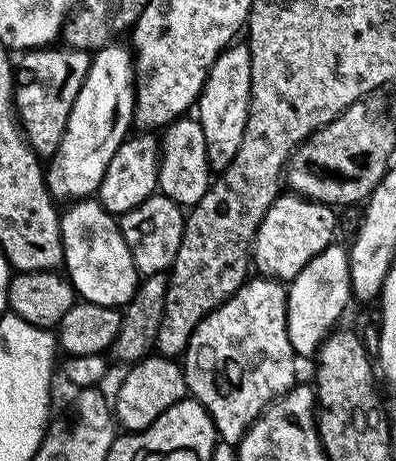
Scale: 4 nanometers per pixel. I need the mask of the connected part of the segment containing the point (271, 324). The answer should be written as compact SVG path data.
M250 277L242 288L216 310L210 311L192 333L180 364L186 375L186 389L192 398L212 417L217 438L230 445L237 445L252 424L274 400L285 395L295 386L294 362L296 356L292 341L288 341L288 317L286 316L287 288L277 279Z

